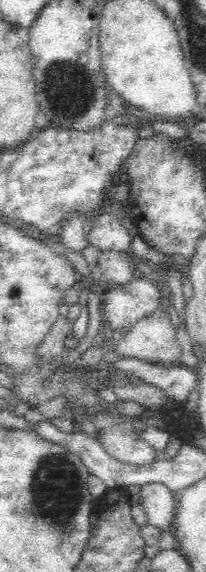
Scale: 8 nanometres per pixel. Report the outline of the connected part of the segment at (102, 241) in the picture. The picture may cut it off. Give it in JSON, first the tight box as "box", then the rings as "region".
{"box":[87,212,132,254],"region":[[[101,212],[95,217],[91,230],[87,234],[88,244],[104,250],[131,254],[132,234],[116,219],[111,212]]]}

